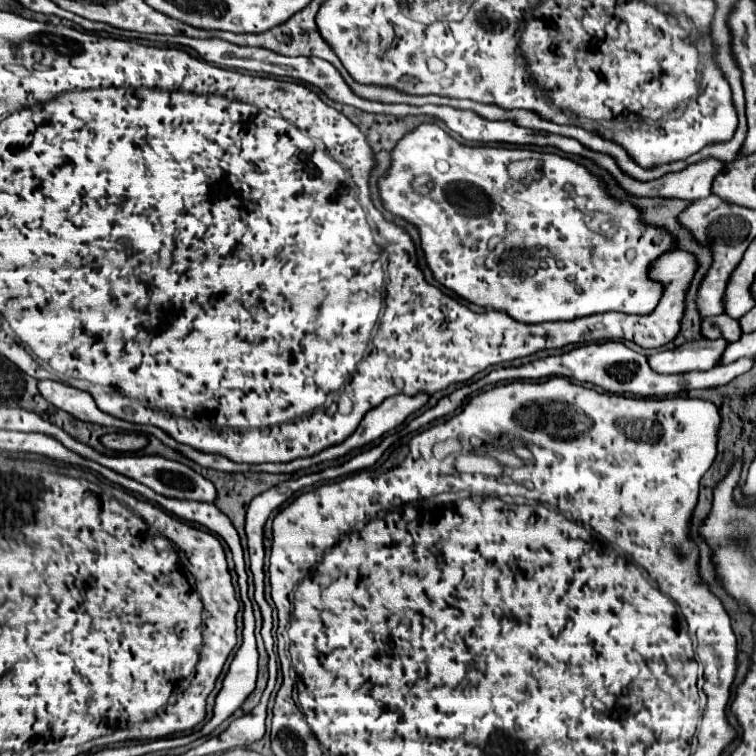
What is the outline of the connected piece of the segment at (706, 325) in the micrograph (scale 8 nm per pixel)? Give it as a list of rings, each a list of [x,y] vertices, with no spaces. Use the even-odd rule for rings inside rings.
[[[717,315],[717,317],[705,317],[701,331],[707,339],[729,339],[729,341],[737,341],[741,337],[741,325],[737,319],[729,317],[729,315]]]

